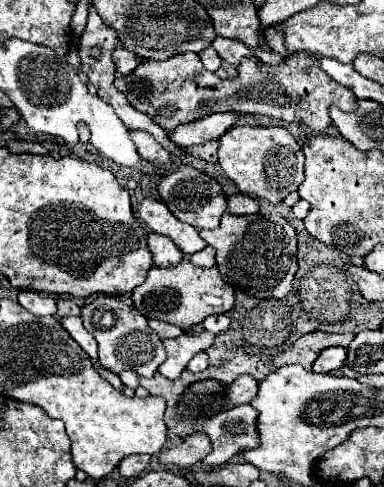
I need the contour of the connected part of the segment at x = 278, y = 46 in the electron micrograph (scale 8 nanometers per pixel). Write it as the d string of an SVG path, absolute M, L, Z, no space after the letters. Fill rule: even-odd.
M265 27L265 39L267 39L267 45L273 49L273 51L277 51L277 53L281 53L283 57L289 57L291 53L285 49L285 37L283 37L283 31L279 31L279 27L275 29L275 27Z

